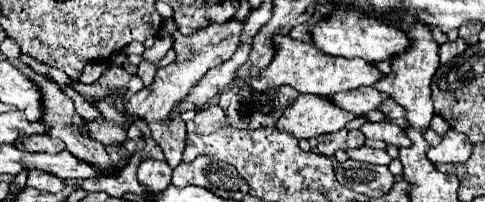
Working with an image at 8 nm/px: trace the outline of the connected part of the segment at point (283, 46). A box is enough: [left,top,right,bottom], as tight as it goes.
[251,36,385,94]

